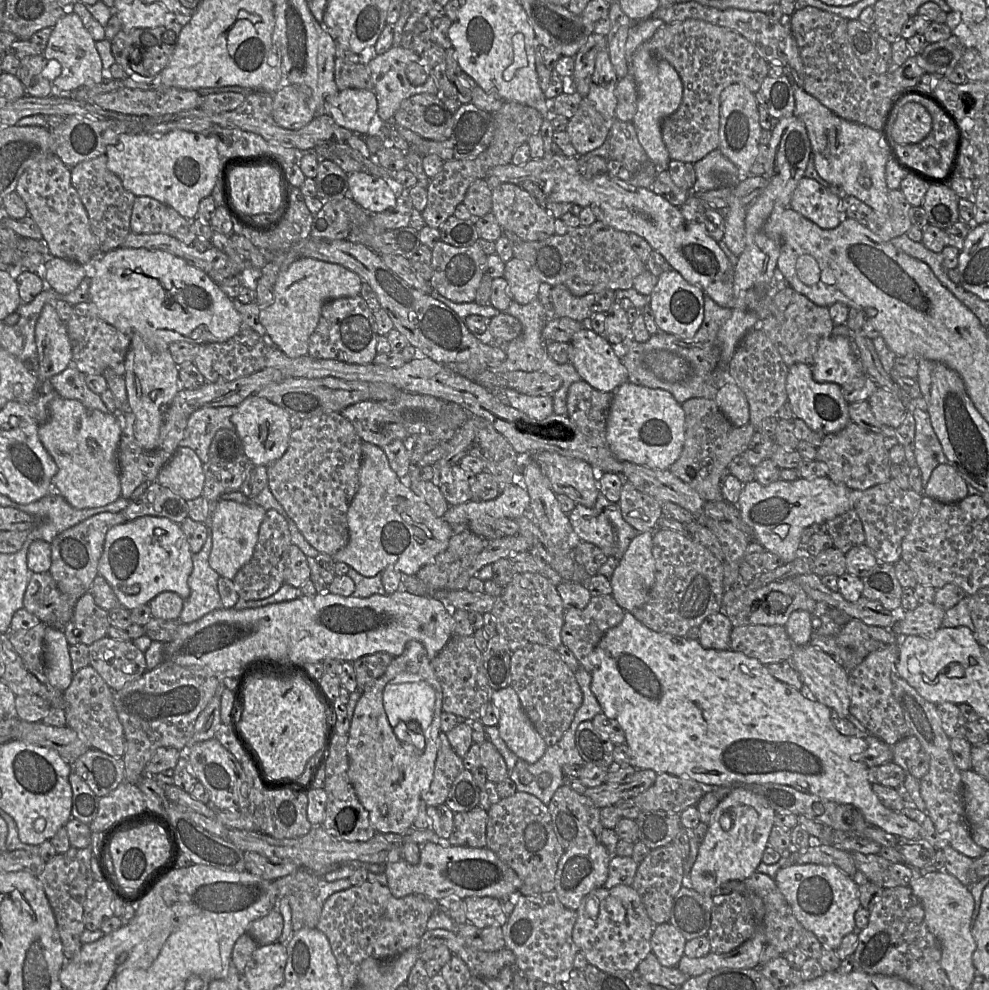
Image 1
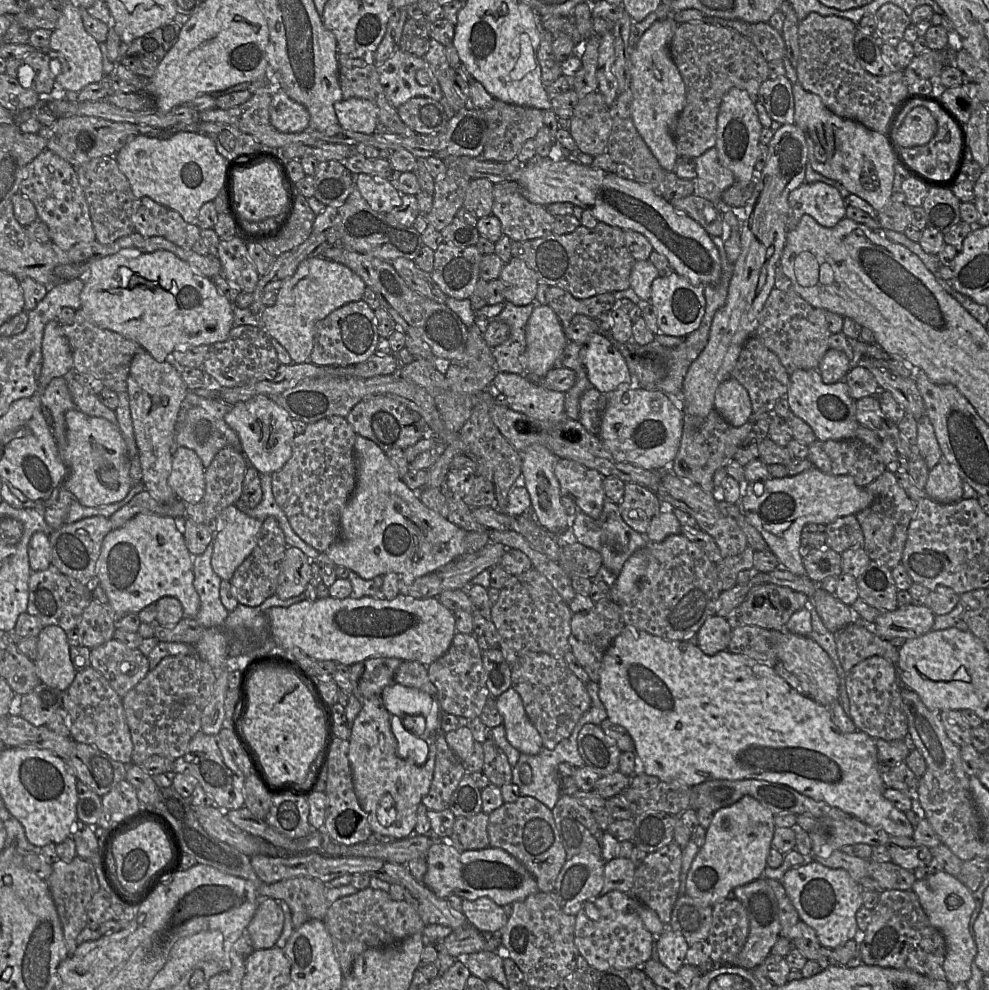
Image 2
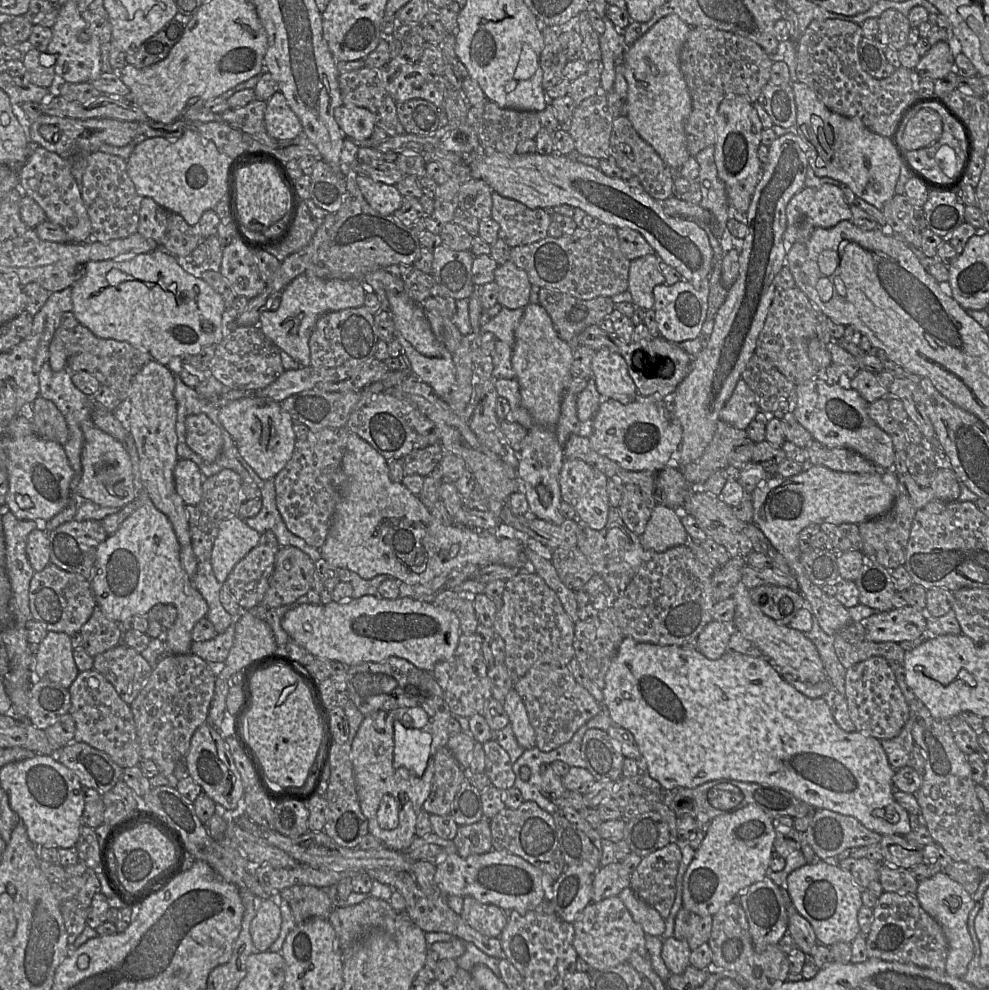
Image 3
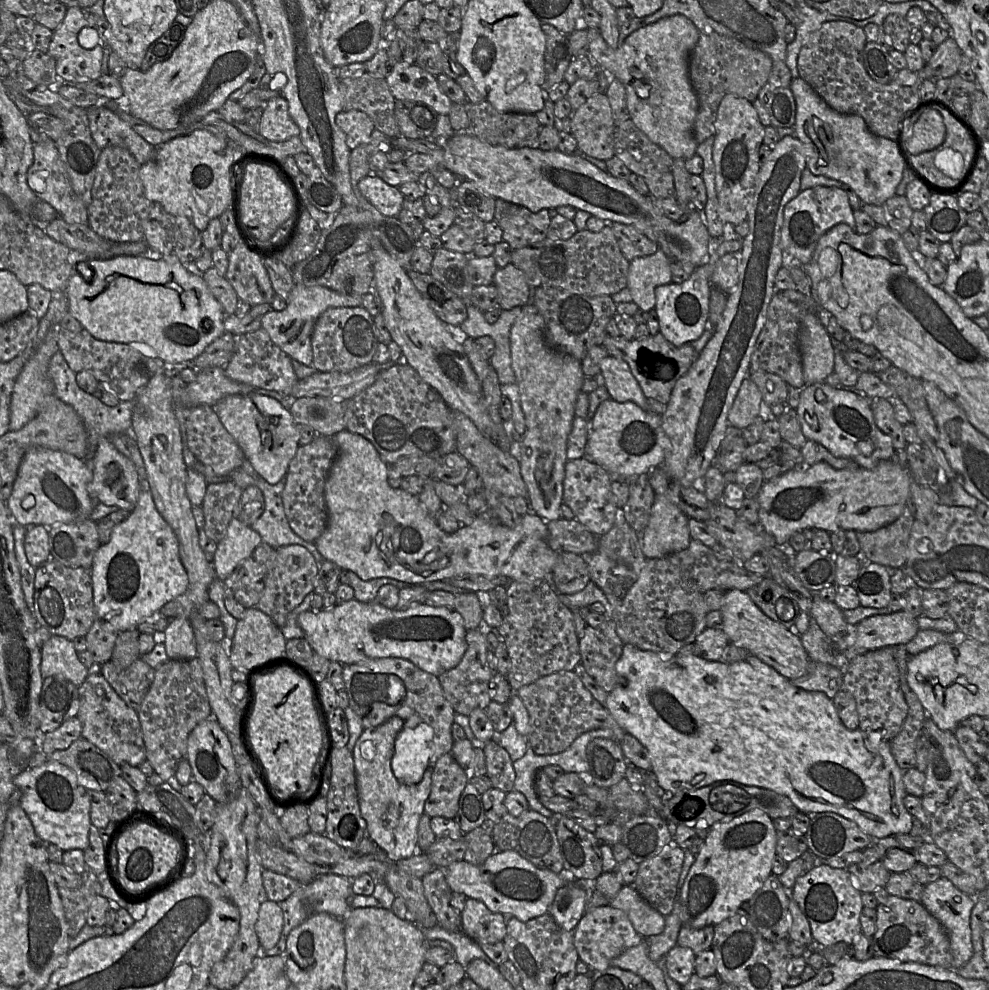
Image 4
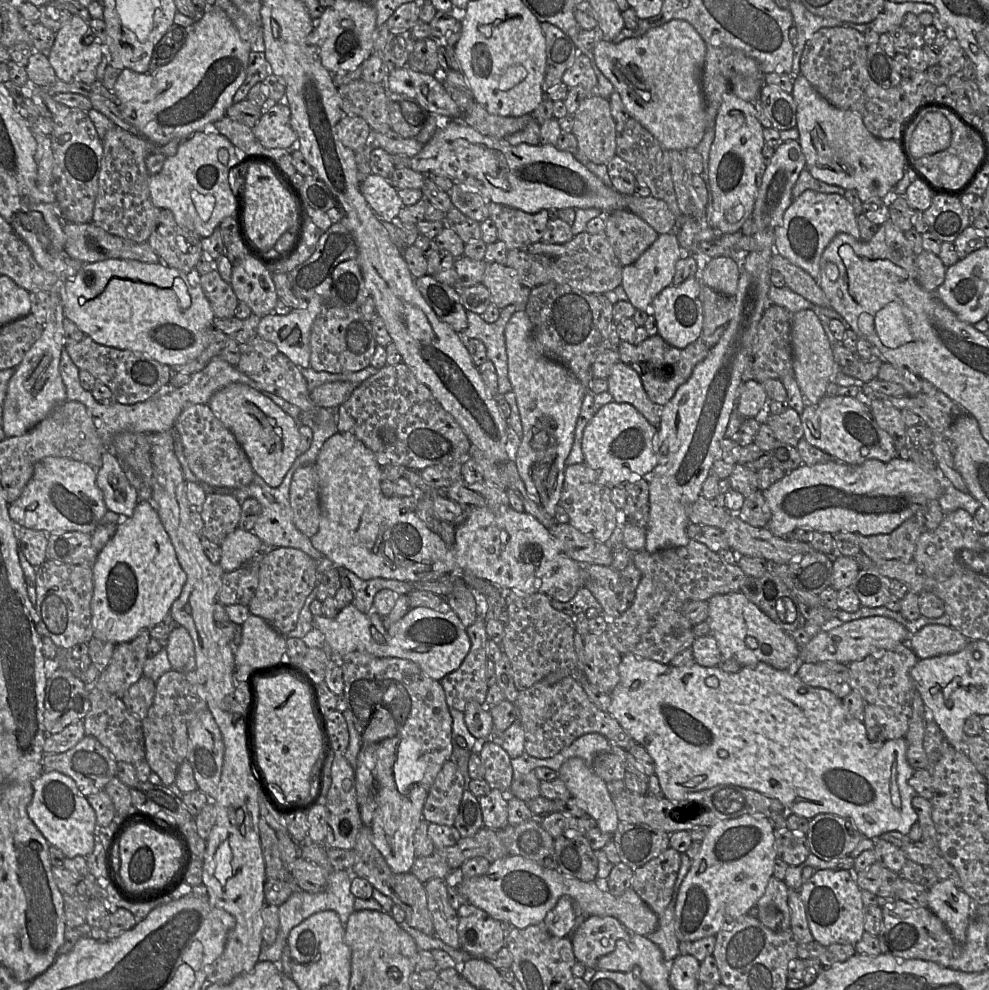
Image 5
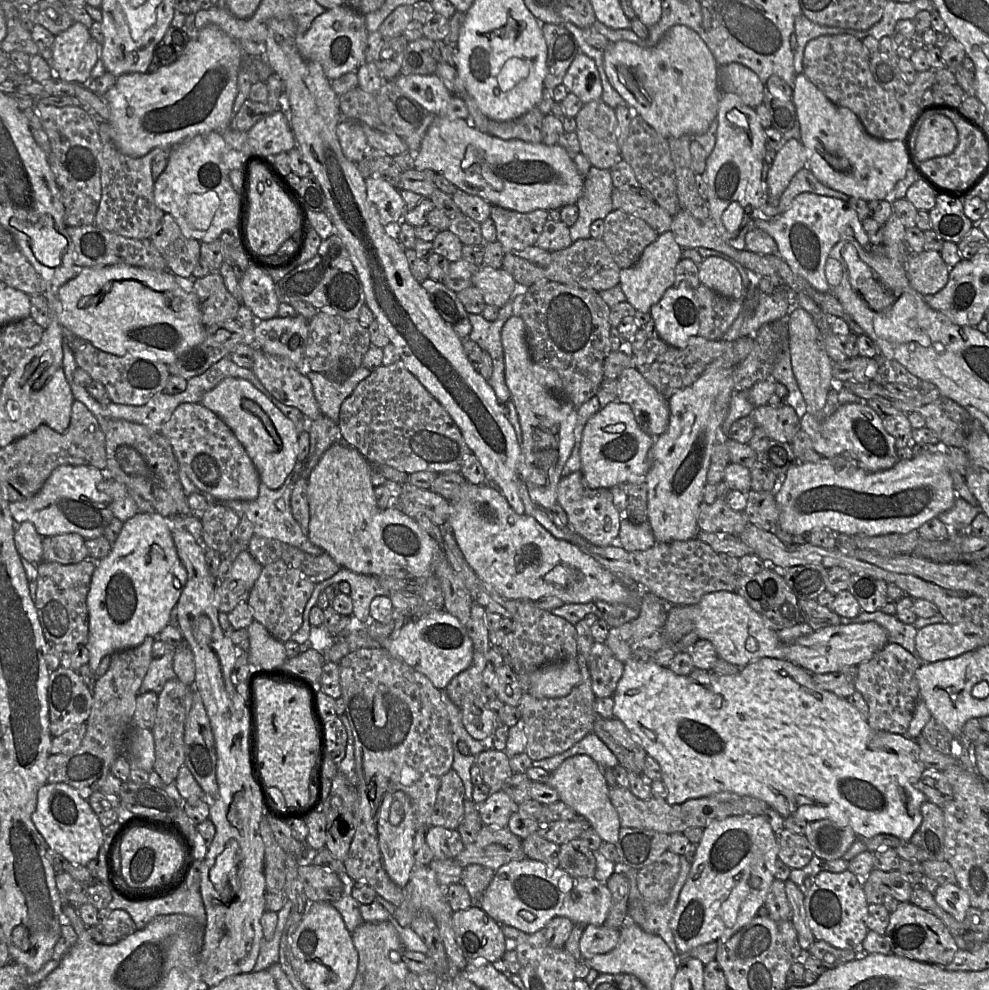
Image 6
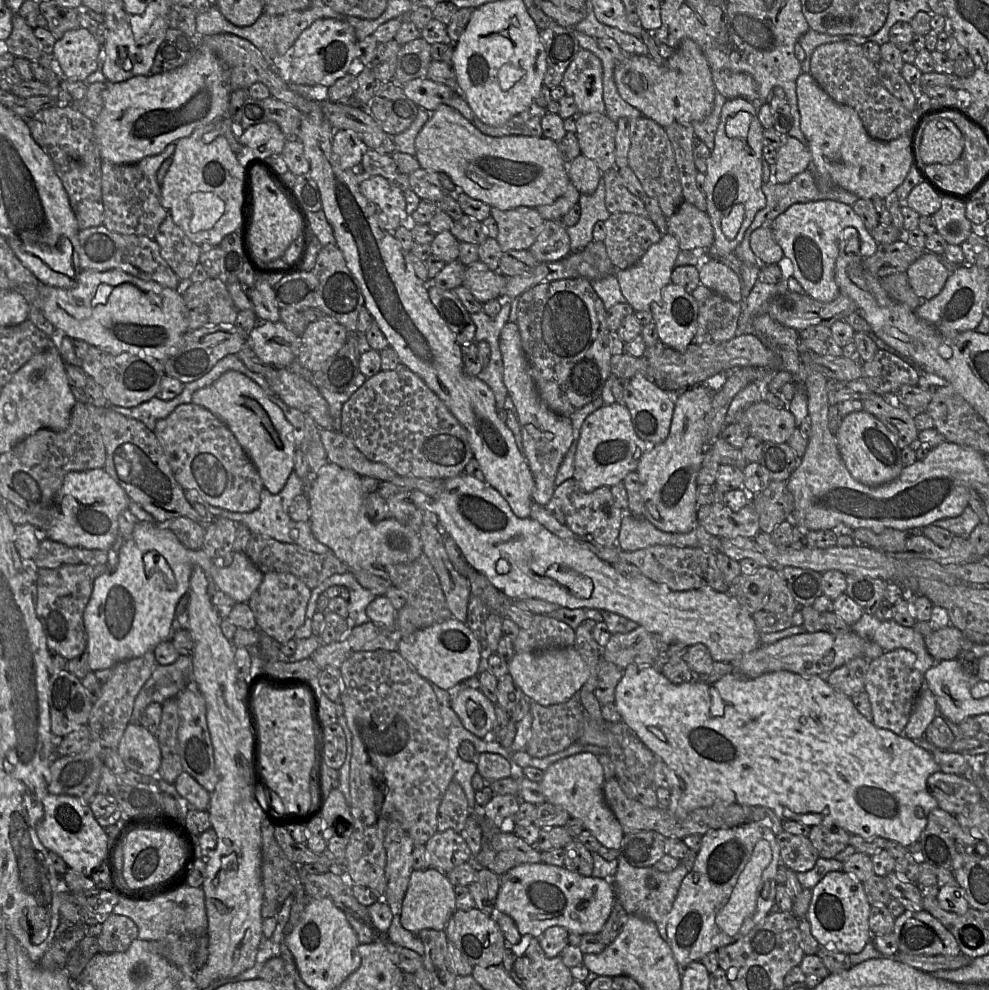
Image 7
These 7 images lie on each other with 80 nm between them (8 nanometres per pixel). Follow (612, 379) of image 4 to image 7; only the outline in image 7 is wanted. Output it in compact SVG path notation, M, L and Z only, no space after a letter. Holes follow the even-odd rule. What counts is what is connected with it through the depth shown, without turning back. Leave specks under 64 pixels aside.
M635 374L628 379L627 386L624 389L623 403L628 408L634 430L639 438L647 442L649 445L656 445L662 443L670 432L676 394L680 392L667 392L661 389L652 381L650 381L644 374Z

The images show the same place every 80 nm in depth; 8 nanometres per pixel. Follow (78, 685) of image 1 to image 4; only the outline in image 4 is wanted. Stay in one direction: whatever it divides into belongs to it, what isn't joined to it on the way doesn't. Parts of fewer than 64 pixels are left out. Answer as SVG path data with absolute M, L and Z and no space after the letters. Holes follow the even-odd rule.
M99 667L90 671L78 690L79 710L76 717L82 724L81 737L106 753L119 766L129 764L138 767L145 761L145 745L138 714L118 696L99 673Z

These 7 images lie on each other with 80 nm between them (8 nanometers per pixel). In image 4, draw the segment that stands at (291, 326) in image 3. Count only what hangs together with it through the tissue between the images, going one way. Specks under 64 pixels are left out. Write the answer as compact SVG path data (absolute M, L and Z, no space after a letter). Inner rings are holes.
M295 284L286 302L284 310L270 310L263 316L261 329L292 360L310 366L312 364L311 335L319 316L328 308L359 307L362 305L362 296L342 294L322 286Z

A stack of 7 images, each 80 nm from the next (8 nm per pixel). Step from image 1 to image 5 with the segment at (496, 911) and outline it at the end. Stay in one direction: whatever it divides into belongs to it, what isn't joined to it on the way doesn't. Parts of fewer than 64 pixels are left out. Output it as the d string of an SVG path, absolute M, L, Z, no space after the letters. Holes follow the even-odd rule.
M466 902L457 910L460 949L472 958L493 957L505 946L505 925Z

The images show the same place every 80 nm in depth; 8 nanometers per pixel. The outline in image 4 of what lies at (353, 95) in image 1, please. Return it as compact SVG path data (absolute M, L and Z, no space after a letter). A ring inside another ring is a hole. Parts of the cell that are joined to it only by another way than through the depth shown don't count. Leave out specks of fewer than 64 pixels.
M343 110L336 115L336 123L347 137L350 149L368 143L375 130L371 118L359 110Z

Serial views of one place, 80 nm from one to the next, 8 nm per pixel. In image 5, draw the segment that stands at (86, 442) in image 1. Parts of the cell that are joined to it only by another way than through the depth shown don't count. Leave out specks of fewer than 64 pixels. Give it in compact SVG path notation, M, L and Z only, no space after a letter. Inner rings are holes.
M109 449L102 454L96 484L103 493L108 510L126 517L133 515L138 504L137 490L127 479L122 461Z

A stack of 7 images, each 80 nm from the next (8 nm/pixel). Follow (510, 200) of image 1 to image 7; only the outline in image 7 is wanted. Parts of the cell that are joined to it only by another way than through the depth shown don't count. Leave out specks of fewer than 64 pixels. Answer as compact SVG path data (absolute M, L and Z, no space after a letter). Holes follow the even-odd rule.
M491 207L491 216L498 226L497 242L502 252L528 250L545 226L536 208L518 207L500 210Z

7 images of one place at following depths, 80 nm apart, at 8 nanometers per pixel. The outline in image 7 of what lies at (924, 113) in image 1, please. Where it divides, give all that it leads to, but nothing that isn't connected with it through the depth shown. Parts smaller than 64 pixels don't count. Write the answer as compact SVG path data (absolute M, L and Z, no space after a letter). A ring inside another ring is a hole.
M939 116L929 118L914 141L917 160L913 164L924 170L927 164L949 164L964 150L964 137L954 122Z

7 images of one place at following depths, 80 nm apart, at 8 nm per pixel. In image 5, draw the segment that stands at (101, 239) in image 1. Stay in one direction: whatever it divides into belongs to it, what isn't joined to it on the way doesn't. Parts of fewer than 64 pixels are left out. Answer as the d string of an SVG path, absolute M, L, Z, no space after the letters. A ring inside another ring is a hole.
M117 125L105 134L102 143L103 155L92 223L111 235L136 243L147 242L161 211L152 204L150 174L146 168L146 157L155 152L156 146Z

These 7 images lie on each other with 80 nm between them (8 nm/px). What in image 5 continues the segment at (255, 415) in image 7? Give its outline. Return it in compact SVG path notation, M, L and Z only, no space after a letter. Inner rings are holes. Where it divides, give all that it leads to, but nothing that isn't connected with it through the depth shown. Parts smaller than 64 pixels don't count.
M231 383L215 392L207 403L215 416L231 431L246 453L254 472L265 483L278 487L298 457L299 425L268 397L242 383Z

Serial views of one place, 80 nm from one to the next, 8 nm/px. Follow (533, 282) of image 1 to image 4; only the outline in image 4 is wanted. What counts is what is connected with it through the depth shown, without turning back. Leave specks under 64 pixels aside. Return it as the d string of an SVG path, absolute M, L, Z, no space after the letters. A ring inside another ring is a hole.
M512 263L497 268L493 284L498 291L498 305L502 310L523 307L527 304L530 286L525 274Z

